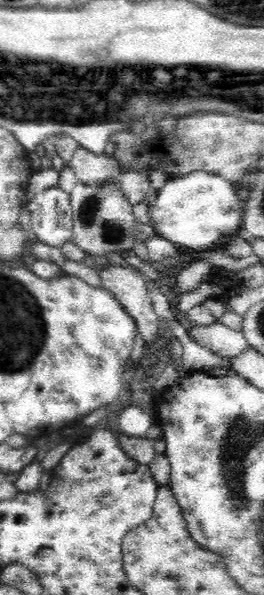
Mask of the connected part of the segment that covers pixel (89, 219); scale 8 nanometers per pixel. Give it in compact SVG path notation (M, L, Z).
M78 181L69 192L73 233L71 241L88 256L106 257L111 252L130 251L137 241L136 218L132 214L132 205L120 189L120 184L106 181L101 185L90 185Z

